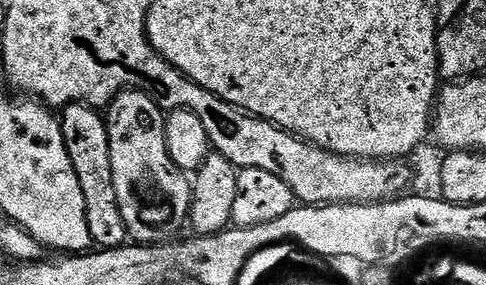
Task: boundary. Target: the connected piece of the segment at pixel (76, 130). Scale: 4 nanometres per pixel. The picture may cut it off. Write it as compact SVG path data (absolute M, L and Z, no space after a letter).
M70 103L63 108L59 121L66 149L70 153L70 161L74 165L74 173L78 173L78 185L82 185L82 197L86 197L86 225L90 225L93 244L100 249L125 246L130 236L126 221L122 219L122 209L118 207L118 193L114 193L114 173L110 169L110 141L105 116L97 108L89 107L87 103Z

